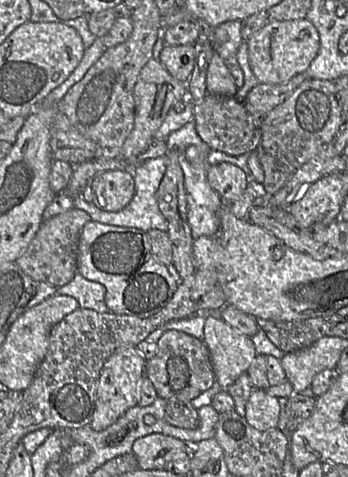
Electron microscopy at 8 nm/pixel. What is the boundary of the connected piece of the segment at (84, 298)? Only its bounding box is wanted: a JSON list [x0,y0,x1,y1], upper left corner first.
[57,273,107,312]

